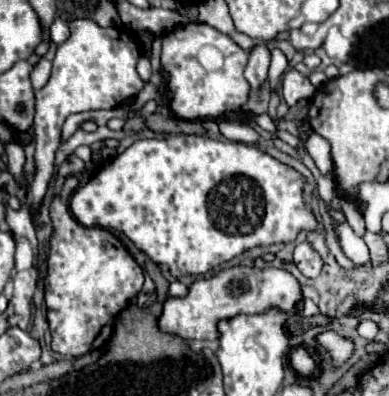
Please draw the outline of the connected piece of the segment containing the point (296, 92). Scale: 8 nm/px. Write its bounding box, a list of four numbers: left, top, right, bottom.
[282,70,316,106]

